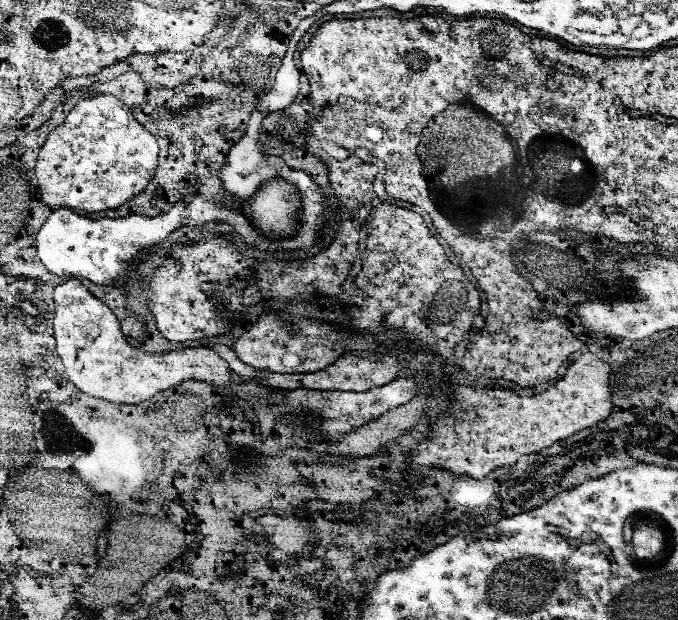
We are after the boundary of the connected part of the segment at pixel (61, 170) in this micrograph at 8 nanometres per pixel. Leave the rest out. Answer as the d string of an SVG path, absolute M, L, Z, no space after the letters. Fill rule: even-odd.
M102 94L102 96L80 100L68 112L66 120L48 134L38 154L36 178L38 178L44 204L52 208L60 206L60 208L82 210L82 212L100 212L108 208L118 208L128 198L142 192L150 182L150 178L154 176L156 166L158 166L156 138L132 116L132 110L124 106L122 100L118 100L112 94Z

